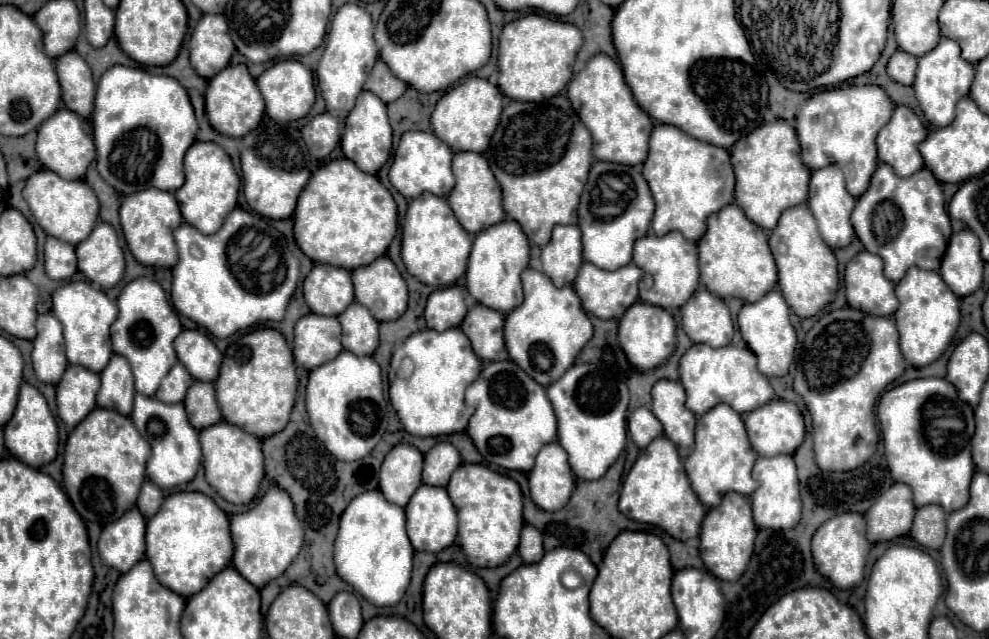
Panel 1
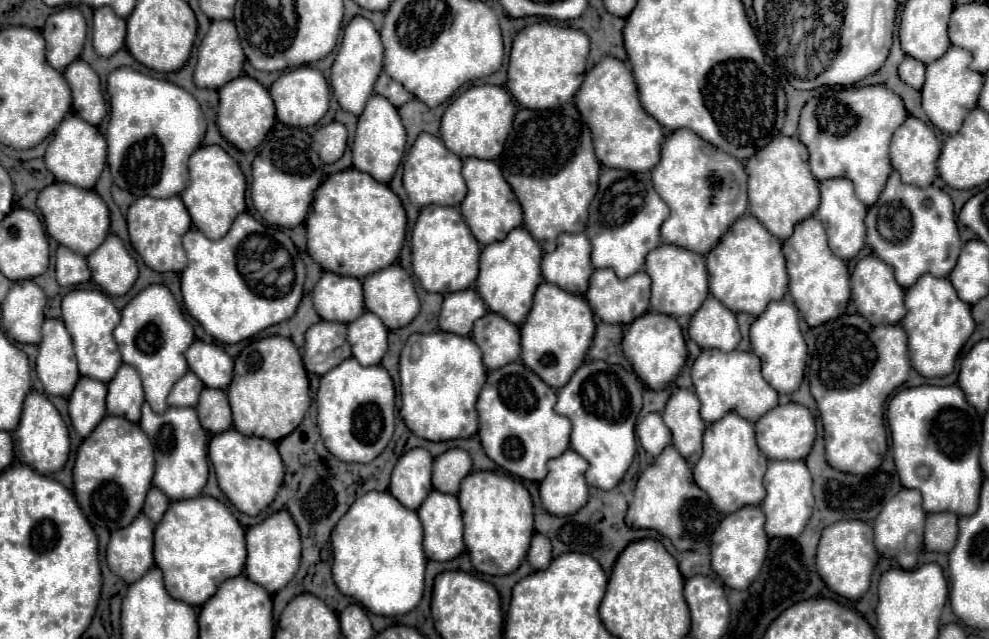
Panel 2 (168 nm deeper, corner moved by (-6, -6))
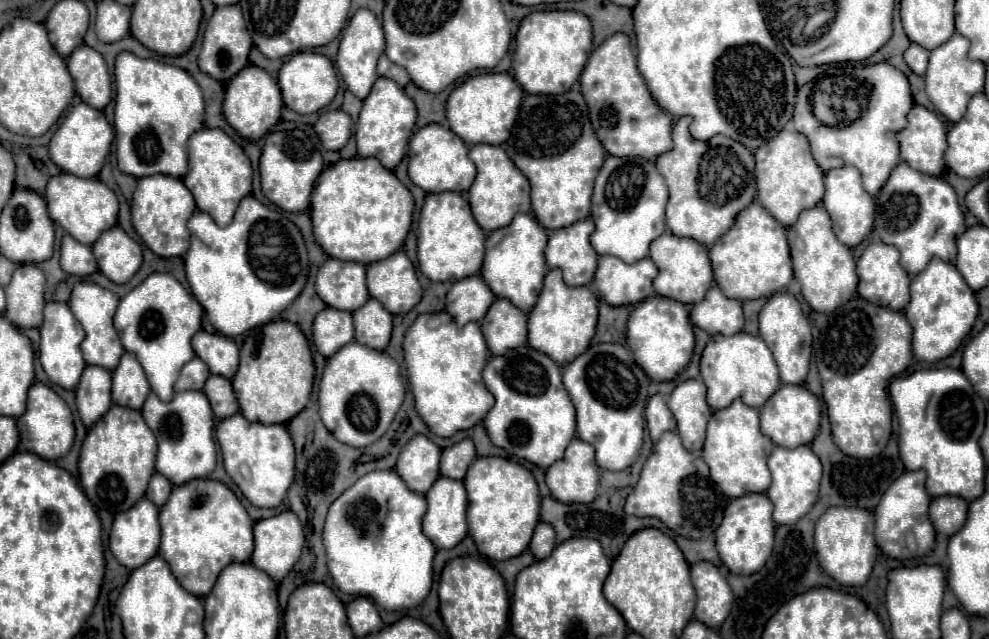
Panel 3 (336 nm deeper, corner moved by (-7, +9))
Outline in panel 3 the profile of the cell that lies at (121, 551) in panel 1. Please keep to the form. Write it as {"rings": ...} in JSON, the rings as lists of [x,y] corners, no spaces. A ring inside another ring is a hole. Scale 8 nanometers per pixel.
{"rings":[[[146,497],[140,499],[132,509],[115,515],[110,531],[110,551],[114,557],[128,569],[138,569],[148,559],[158,553],[160,545],[160,523],[158,523],[158,507],[152,505]]]}

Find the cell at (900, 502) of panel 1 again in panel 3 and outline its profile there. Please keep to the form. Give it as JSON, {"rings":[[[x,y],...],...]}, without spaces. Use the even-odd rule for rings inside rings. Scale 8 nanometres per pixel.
{"rings":[[[906,471],[902,473],[884,493],[878,507],[874,509],[876,517],[876,543],[884,551],[884,555],[892,559],[916,559],[934,549],[934,527],[928,517],[930,495],[924,489],[926,473],[920,471]]]}

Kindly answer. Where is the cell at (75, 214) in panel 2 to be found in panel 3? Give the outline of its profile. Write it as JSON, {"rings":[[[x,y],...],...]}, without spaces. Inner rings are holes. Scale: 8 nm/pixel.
{"rings":[[[60,173],[48,181],[46,203],[52,221],[84,245],[92,245],[96,237],[104,233],[104,229],[112,229],[118,221],[118,199],[114,191],[98,179],[82,179],[70,173]]]}

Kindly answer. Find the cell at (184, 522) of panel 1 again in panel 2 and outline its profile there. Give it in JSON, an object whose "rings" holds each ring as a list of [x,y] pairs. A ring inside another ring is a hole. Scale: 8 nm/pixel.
{"rings":[[[211,496],[177,500],[155,526],[153,556],[155,566],[163,572],[169,596],[191,606],[203,606],[223,580],[243,572],[247,558],[245,528],[225,504]]]}

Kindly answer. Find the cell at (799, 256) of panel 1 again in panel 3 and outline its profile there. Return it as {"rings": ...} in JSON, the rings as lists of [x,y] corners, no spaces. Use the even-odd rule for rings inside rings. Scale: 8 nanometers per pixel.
{"rings":[[[822,205],[800,213],[796,225],[788,229],[788,243],[794,261],[794,277],[802,287],[806,303],[818,313],[832,313],[840,305],[848,303],[856,291],[856,263],[850,247],[840,243],[832,231],[832,221]]]}

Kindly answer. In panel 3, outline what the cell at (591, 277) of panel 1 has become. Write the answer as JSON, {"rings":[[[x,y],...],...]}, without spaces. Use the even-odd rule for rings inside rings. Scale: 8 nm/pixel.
{"rings":[[[602,255],[598,259],[594,283],[608,305],[634,305],[654,295],[652,293],[654,277],[656,265],[652,275],[652,261],[648,257],[628,265],[618,257]]]}

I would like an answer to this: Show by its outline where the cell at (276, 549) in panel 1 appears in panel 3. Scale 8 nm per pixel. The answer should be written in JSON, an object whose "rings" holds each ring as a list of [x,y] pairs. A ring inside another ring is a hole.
{"rings":[[[284,511],[276,517],[258,521],[254,525],[254,541],[256,541],[256,547],[250,559],[252,565],[256,565],[258,569],[264,569],[264,573],[268,573],[274,581],[282,581],[290,573],[294,563],[300,559],[300,553],[304,547],[304,533],[298,517],[292,511]]]}

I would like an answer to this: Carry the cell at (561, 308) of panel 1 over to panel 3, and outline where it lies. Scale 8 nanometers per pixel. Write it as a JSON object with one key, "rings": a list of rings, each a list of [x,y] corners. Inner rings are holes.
{"rings":[[[552,269],[544,279],[544,289],[538,297],[538,303],[528,317],[528,343],[564,367],[588,349],[596,331],[596,321],[598,297],[588,287],[568,287],[560,269]]]}

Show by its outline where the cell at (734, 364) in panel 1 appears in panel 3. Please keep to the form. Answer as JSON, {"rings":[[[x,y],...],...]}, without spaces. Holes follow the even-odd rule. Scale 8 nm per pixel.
{"rings":[[[744,331],[730,337],[714,335],[702,353],[700,373],[708,387],[708,405],[712,409],[726,409],[734,399],[742,399],[750,407],[762,407],[764,401],[768,401],[768,397],[780,387],[772,351],[762,337]]]}

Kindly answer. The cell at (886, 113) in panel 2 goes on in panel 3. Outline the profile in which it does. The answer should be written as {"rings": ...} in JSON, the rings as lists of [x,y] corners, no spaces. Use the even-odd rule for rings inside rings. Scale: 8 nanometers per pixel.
{"rings":[[[886,61],[858,67],[842,79],[838,79],[838,67],[830,65],[824,79],[818,77],[798,89],[794,125],[810,141],[810,151],[822,171],[854,165],[862,173],[864,189],[876,197],[892,169],[900,163],[900,147],[892,133],[904,129],[912,105],[906,75]]]}

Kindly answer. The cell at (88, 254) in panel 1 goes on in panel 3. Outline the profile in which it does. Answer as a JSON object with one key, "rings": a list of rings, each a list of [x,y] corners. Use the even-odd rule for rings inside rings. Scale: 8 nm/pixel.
{"rings":[[[116,225],[104,231],[92,245],[98,269],[114,283],[126,283],[142,265],[142,247]]]}

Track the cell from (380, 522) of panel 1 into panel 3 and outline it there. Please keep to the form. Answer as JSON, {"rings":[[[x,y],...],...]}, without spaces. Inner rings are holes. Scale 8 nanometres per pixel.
{"rings":[[[372,471],[346,489],[328,509],[324,523],[324,547],[328,571],[339,591],[368,597],[380,610],[402,611],[418,607],[432,589],[432,561],[436,547],[422,533],[426,501],[422,493],[412,493],[396,471]]]}

